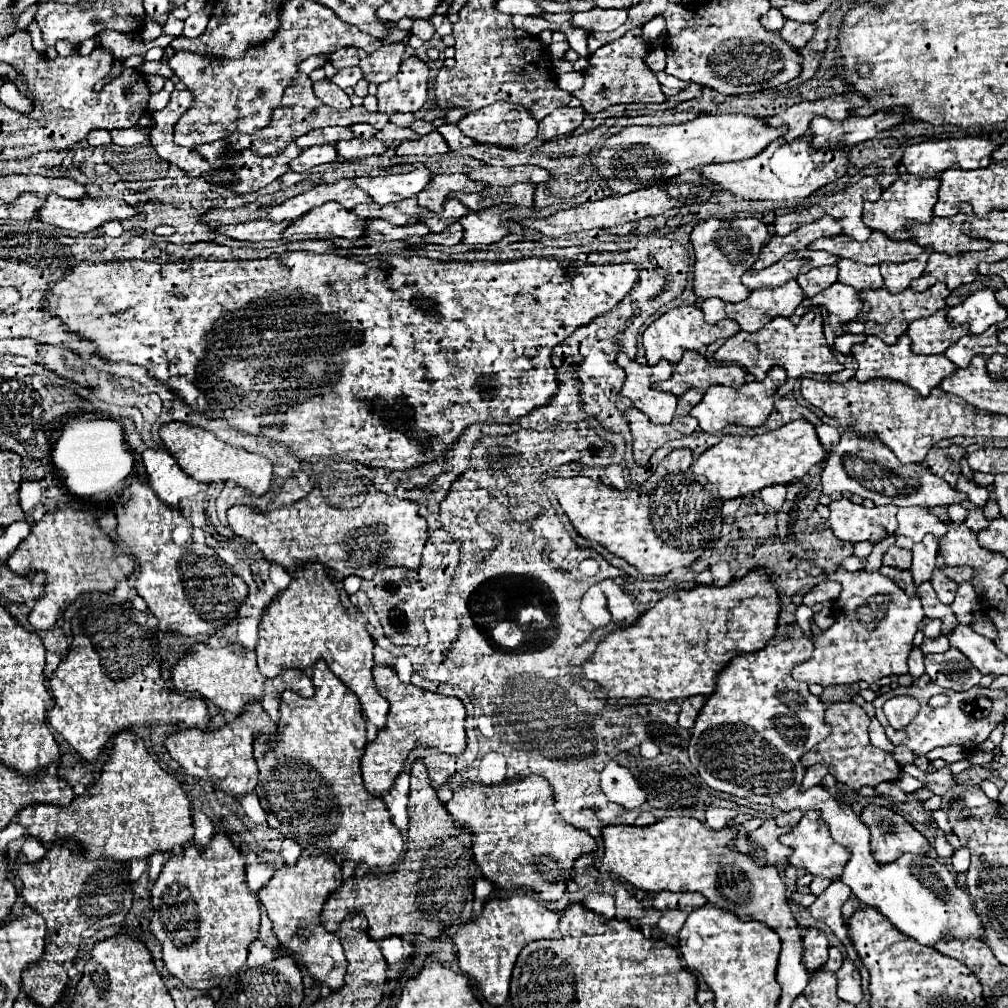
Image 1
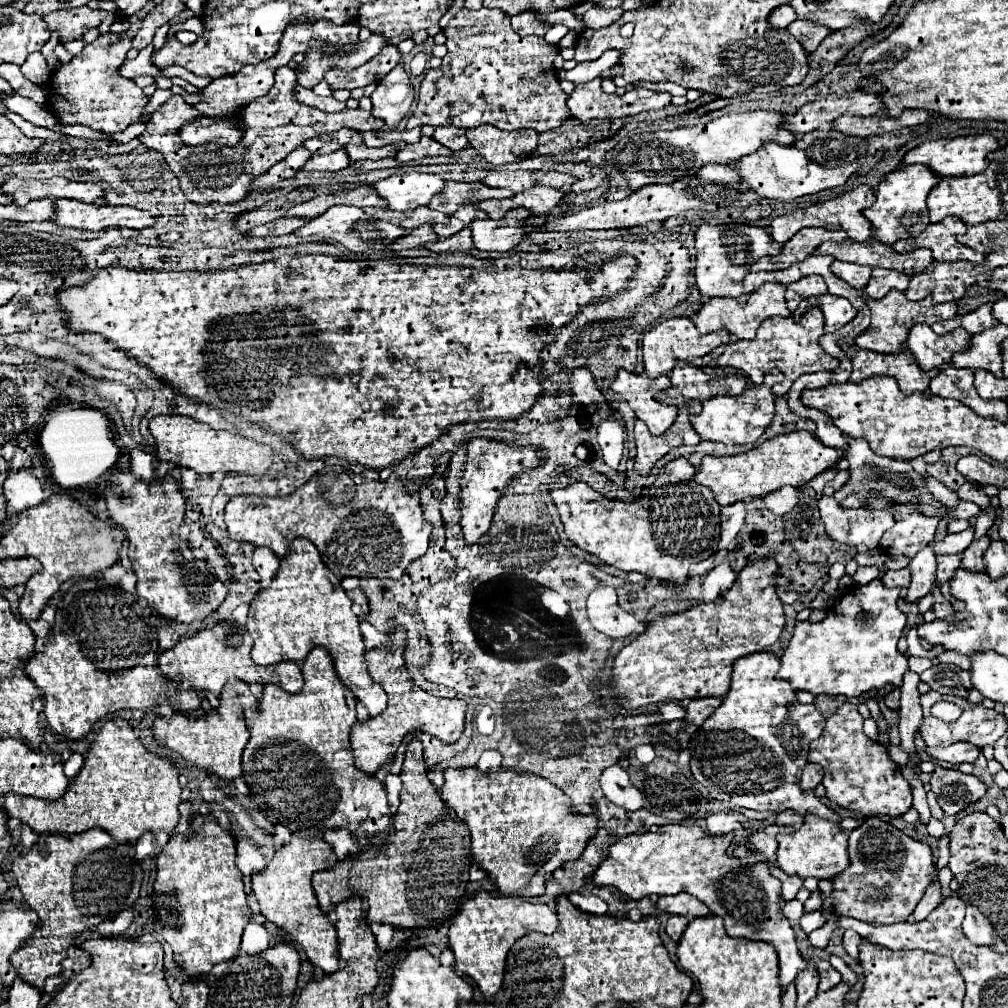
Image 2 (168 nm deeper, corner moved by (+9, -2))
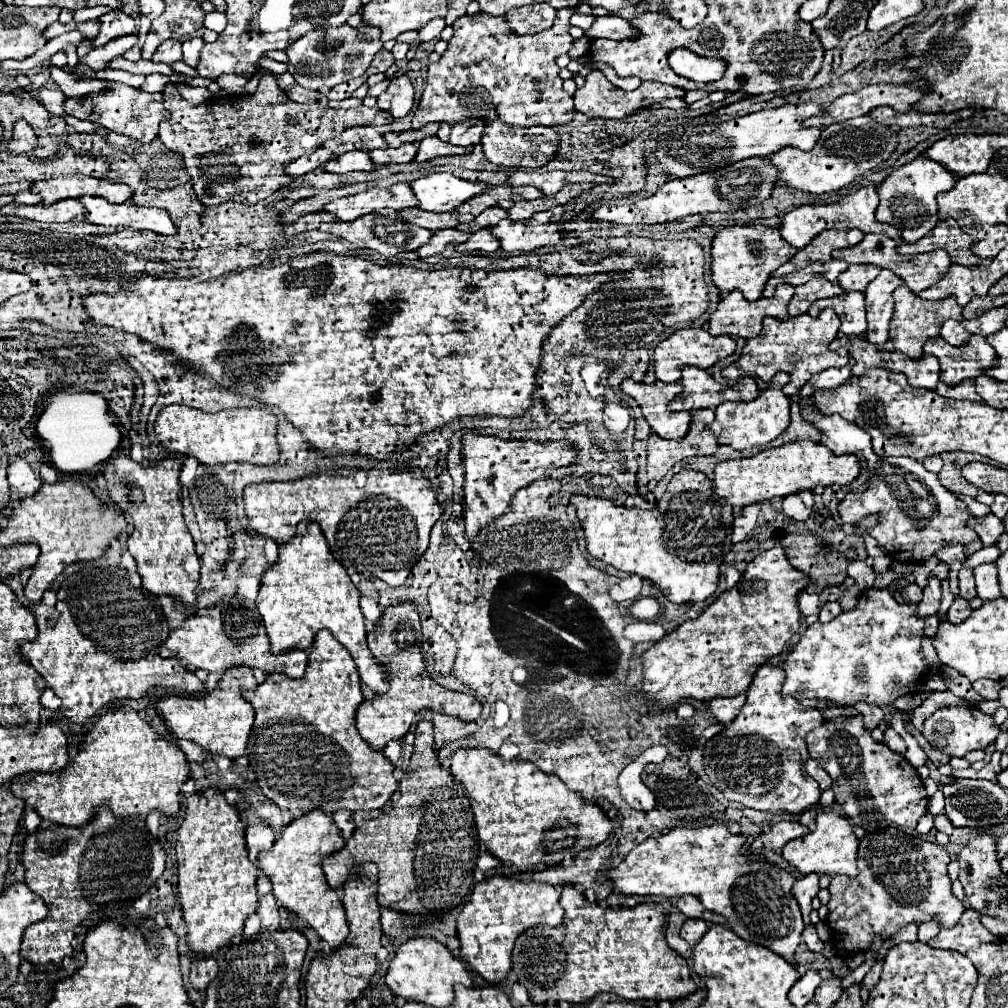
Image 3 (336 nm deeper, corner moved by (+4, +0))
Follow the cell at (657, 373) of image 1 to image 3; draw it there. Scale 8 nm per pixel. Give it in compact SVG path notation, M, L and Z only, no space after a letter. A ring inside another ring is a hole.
M625 379L621 383L621 389L623 393L627 393L629 397L637 401L653 433L665 439L681 439L687 433L691 413L689 411L679 411L679 413L667 411L667 403L675 395L681 393L679 381L677 383L655 381L649 385L649 383L637 383L633 379Z

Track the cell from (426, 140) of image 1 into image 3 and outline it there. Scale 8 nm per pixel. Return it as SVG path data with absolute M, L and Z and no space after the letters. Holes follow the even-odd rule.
M425 137L423 141L419 141L419 151L415 155L415 161L421 163L439 155L463 155L463 153L467 153L465 147L455 147L451 143L441 141L439 137Z

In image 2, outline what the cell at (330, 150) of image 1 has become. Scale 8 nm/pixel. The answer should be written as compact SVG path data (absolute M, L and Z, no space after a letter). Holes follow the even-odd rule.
M340 149L330 155L312 155L312 159L304 165L304 171L342 171L348 165L350 157L344 149Z

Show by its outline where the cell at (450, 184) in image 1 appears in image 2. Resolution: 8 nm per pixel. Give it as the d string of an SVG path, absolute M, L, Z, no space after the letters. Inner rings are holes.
M450 181L442 189L442 193L438 193L432 199L430 209L442 211L446 215L454 215L460 205L478 203L484 199L506 199L512 195L514 193L510 189L494 189L484 183L454 183L454 181Z

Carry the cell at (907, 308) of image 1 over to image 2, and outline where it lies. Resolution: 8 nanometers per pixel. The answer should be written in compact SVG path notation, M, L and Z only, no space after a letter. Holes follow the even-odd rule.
M890 291L884 299L880 301L868 301L868 307L872 311L872 323L870 329L864 331L858 339L856 345L862 349L870 349L876 353L898 353L904 345L904 341L908 339L908 333L914 325L918 323L926 323L932 325L936 321L946 321L952 319L956 315L956 303L940 303L940 305L932 305L932 301L926 297L924 301L908 301L904 297L902 291Z

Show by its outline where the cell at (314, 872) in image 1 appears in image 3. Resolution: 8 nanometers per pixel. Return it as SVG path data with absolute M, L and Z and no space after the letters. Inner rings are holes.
M311 811L309 815L303 815L295 819L283 835L275 841L271 851L261 853L257 857L257 863L261 871L269 877L273 885L273 895L281 907L295 913L301 921L305 921L321 941L329 943L333 951L341 947L341 943L347 937L347 921L343 905L337 897L337 891L331 891L331 887L325 881L321 861L337 851L341 851L345 845L339 829L335 827L333 819L329 815L321 815L321 811Z

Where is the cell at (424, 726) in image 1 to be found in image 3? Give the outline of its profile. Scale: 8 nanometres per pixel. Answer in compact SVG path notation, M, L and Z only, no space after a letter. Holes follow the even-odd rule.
M413 603L387 607L377 625L379 627L367 635L367 643L371 653L389 673L389 691L383 695L375 695L371 701L363 701L357 709L359 735L369 743L371 749L383 751L389 741L399 741L409 731L413 717L423 709L445 713L465 723L475 721L481 715L481 703L475 697L447 691L433 683L433 679L429 679L429 675L425 673L421 657L421 621Z

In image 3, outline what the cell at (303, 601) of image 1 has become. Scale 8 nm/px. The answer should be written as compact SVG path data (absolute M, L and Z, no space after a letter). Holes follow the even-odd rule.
M301 521L295 537L289 543L279 545L279 561L265 571L261 579L257 609L267 629L273 655L289 649L309 649L317 631L329 629L333 637L351 653L361 683L365 683L377 695L387 691L387 673L367 649L363 613L359 609L359 591L351 583L345 567L333 559L319 525Z

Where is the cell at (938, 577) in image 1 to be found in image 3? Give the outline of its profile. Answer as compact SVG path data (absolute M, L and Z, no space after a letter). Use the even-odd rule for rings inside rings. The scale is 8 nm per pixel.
M955 597L955 601L951 603L951 607L949 607L949 611L947 611L947 621L961 623L963 619L969 617L969 611L971 611L969 603L967 603L965 599L961 599L961 597Z

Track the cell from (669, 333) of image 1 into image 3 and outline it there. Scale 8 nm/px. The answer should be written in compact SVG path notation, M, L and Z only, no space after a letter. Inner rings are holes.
M689 327L689 329L677 329L671 333L665 341L661 341L655 347L655 375L663 383L673 383L681 379L681 369L685 365L695 365L699 369L707 369L713 363L717 363L723 357L729 357L735 351L735 341L729 335L713 337L701 327Z

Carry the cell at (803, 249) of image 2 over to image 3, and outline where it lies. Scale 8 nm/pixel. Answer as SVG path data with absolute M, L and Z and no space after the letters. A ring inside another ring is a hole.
M829 229L829 231L821 231L817 237L811 239L811 243L807 247L797 251L787 263L783 263L777 271L773 271L773 277L781 277L781 275L787 275L791 271L803 269L803 267L807 267L813 261L829 261L833 249L855 245L861 239L863 239L863 233L859 229L849 229L849 231Z

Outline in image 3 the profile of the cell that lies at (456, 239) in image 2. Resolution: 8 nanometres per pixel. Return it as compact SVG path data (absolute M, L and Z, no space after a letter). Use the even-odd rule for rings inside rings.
M479 229L479 231L471 233L469 239L465 243L461 243L457 249L459 251L487 251L487 253L493 253L493 251L499 249L499 241L487 229Z

